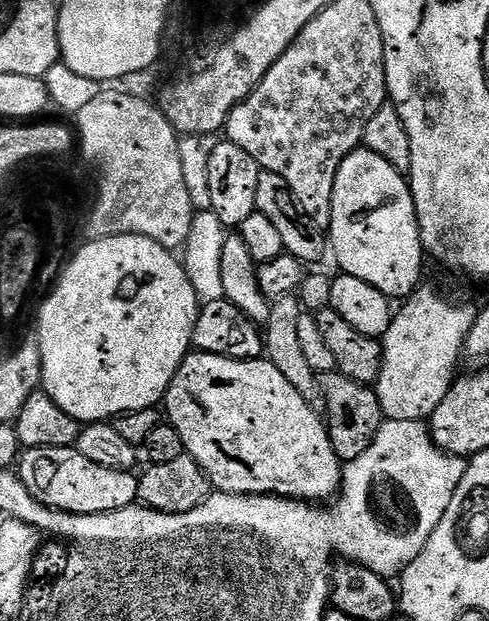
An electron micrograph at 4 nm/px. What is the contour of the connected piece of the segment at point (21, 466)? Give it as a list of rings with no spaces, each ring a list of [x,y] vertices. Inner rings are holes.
[[[78,447],[70,448],[28,448],[17,461],[17,475],[23,485],[41,502],[50,508],[73,514],[105,514],[113,510],[121,510],[125,506],[139,500],[139,476],[134,471],[122,472],[109,466],[97,466],[97,462],[89,462]]]

